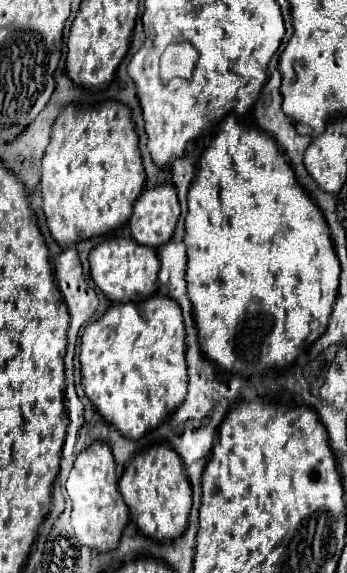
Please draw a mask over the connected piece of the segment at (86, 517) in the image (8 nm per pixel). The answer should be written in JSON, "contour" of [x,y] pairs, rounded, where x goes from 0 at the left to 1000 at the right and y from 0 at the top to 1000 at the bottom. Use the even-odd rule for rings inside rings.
{"contour":[[[274,771],[262,782],[251,782],[222,796],[216,813],[193,838],[193,859],[210,876],[205,908],[228,946],[280,963],[331,960],[343,953],[349,928],[372,911],[372,890],[349,859],[337,855],[331,803],[308,775]]]}

